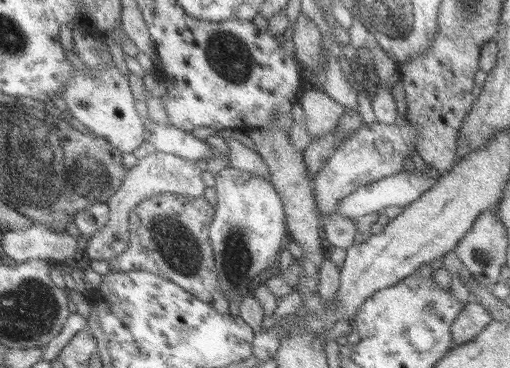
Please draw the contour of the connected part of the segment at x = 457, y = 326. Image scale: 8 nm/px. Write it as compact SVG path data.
M466 302L462 307L450 327L451 347L474 340L492 321L492 317L480 304Z

